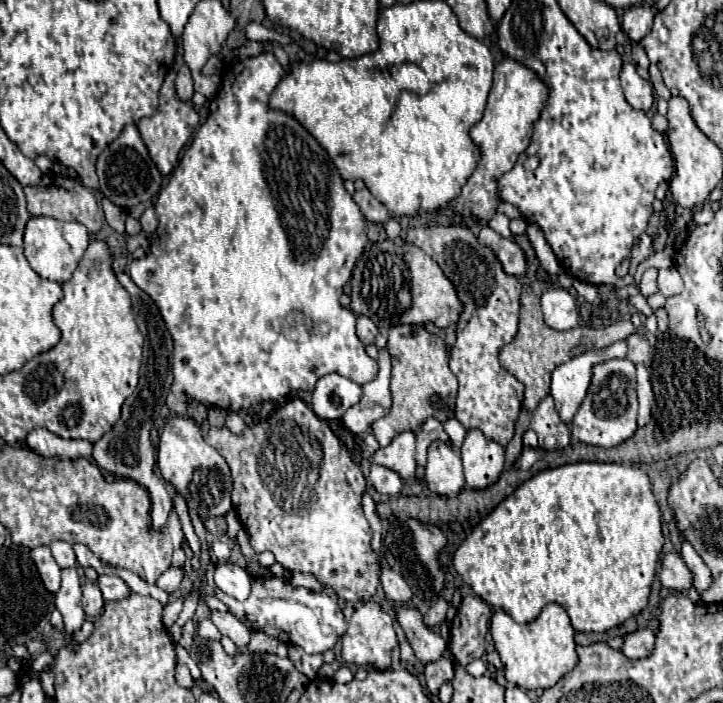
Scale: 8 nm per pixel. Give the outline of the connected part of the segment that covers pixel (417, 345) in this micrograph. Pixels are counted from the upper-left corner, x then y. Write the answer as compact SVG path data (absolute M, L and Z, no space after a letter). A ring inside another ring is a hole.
M393 326L387 334L387 350L393 362L393 406L387 416L371 426L381 446L387 446L403 430L417 430L429 416L435 416L441 422L453 418L457 392L457 378L447 364L449 356L445 342L439 336L429 334L423 326Z

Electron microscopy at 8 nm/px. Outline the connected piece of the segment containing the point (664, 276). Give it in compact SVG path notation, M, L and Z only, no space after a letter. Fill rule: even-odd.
M665 268L665 270L659 270L659 278L657 278L657 286L659 286L659 292L663 296L675 296L683 290L683 280L677 272L677 268Z

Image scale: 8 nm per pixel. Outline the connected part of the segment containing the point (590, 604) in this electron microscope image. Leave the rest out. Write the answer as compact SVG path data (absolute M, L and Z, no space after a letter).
M573 462L573 464L563 464L557 468L547 468L537 472L533 478L523 482L511 496L507 496L503 502L497 504L497 508L487 514L473 530L471 534L461 542L453 556L453 566L463 578L467 586L473 588L477 596L481 596L491 608L501 608L505 610L515 622L533 622L541 608L549 602L557 602L563 606L571 618L571 624L577 632L607 632L613 626L623 624L627 618L633 614L641 612L647 606L647 598L651 592L651 584L655 578L655 566L657 566L657 556L663 548L663 536L661 536L661 514L659 506L653 498L649 478L641 468L635 466L625 466L625 464L605 464L605 462Z

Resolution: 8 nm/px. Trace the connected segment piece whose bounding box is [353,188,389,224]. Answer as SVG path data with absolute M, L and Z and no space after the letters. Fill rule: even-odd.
M363 188L363 190L355 192L355 194L353 194L353 198L355 198L355 202L359 204L359 208L361 208L363 216L365 216L369 222L379 224L379 222L385 222L385 220L389 218L387 208L385 208L377 198L373 198L373 194L371 194L367 188Z

